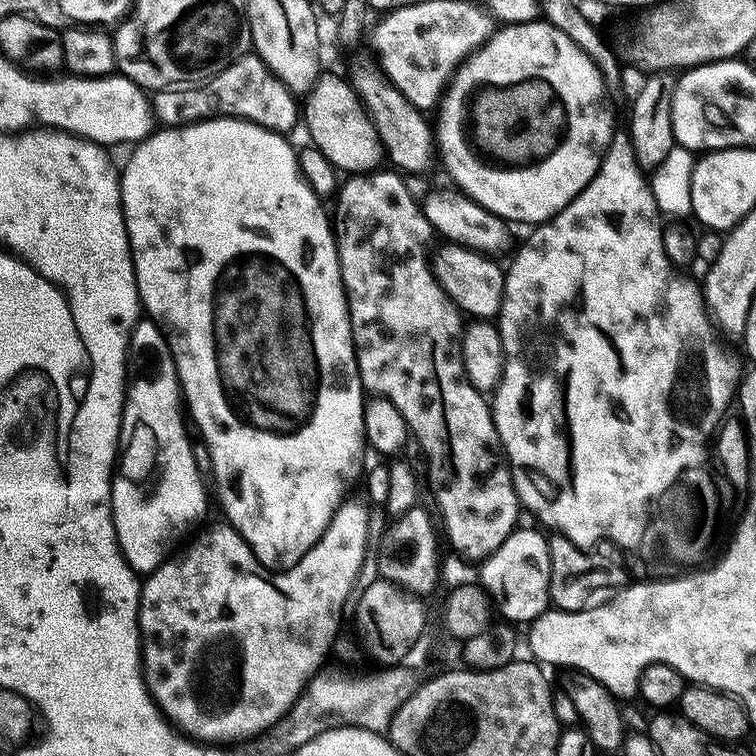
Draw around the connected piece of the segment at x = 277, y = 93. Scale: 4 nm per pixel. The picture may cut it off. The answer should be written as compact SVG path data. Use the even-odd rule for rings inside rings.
M255 54L239 56L234 63L226 66L226 70L222 70L211 80L195 86L177 86L157 91L154 96L154 110L159 119L161 116L163 123L168 126L183 126L213 118L231 118L248 120L251 124L268 128L271 132L288 134L298 124L297 97L268 68L264 59Z

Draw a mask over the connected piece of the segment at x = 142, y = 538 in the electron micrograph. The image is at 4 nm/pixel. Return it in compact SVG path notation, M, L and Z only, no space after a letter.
M151 318L137 320L132 328L128 343L128 370L130 383L126 388L124 417L120 419L118 463L112 478L112 521L126 562L138 574L151 574L177 551L176 543L207 514L208 492L204 489L205 477L200 476L194 464L186 405L168 337Z

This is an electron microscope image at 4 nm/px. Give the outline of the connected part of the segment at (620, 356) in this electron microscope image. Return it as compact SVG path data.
M613 131L612 141L608 144L608 149L604 151L602 162L598 166L598 170L594 174L594 178L587 186L582 189L574 199L565 206L560 212L550 220L544 221L542 224L535 225L531 229L532 232L528 236L528 241L521 246L516 252L516 257L512 260L512 265L507 265L504 274L504 302L500 307L500 315L498 317L498 327L500 337L502 338L502 350L504 351L504 376L500 379L500 386L494 393L494 399L491 403L492 420L496 424L496 429L500 435L500 445L504 448L504 455L508 457L508 466L512 469L512 481L516 487L516 493L520 498L521 505L525 509L528 508L532 512L536 512L536 516L541 520L539 523L545 529L555 530L559 535L564 536L570 542L574 542L579 548L591 549L592 544L596 544L599 540L613 540L616 544L621 544L621 549L626 550L630 546L634 546L638 537L641 535L641 527L644 525L645 505L648 504L649 497L656 496L660 489L665 488L669 484L673 476L677 476L680 469L689 468L689 465L696 464L701 460L701 455L704 448L710 442L706 438L706 432L709 430L717 430L721 427L720 419L724 416L724 411L728 408L728 403L733 403L734 397L738 392L738 381L741 379L742 372L736 369L736 364L732 360L728 360L728 356L722 349L716 345L716 340L712 337L714 333L713 327L710 325L706 309L704 307L704 297L701 289L696 288L688 280L682 280L677 274L677 269L668 260L668 255L664 249L664 233L665 229L660 228L660 220L662 221L662 213L658 210L658 202L654 202L654 194L652 193L652 185L649 177L645 175L640 167L638 158L634 152L634 142L627 131Z

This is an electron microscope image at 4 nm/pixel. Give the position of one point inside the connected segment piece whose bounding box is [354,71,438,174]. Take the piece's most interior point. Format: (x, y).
(409, 141)

